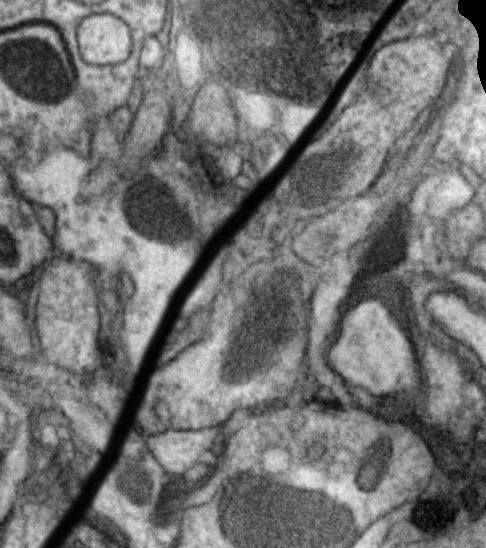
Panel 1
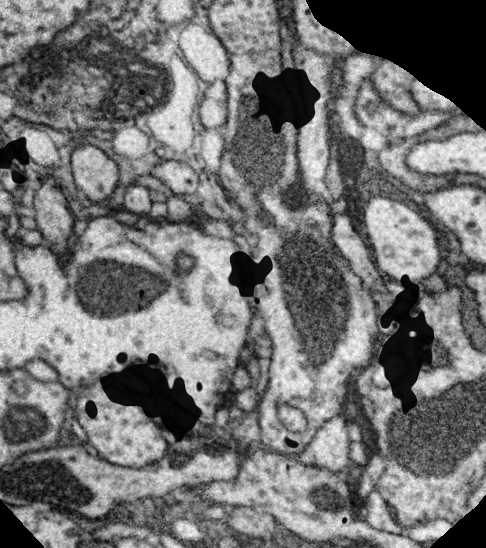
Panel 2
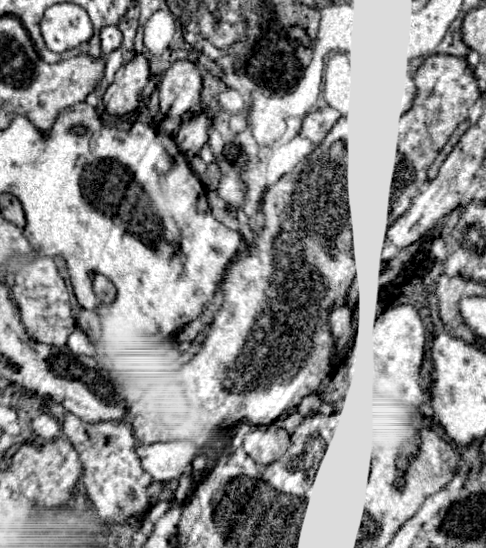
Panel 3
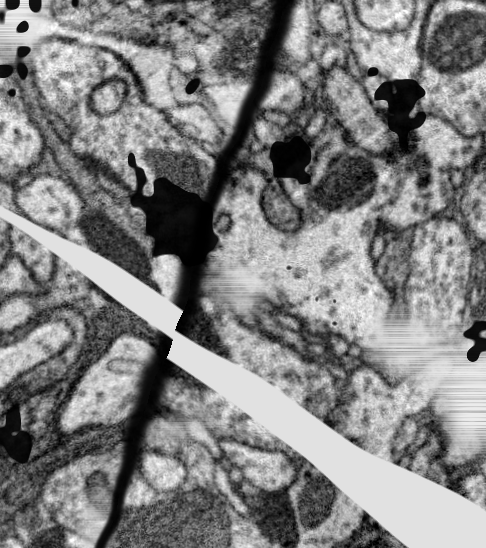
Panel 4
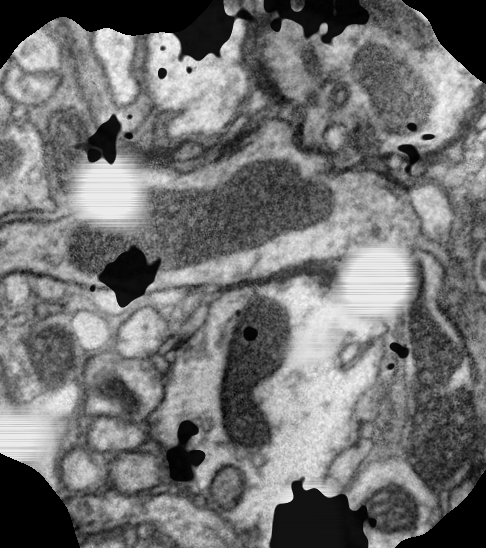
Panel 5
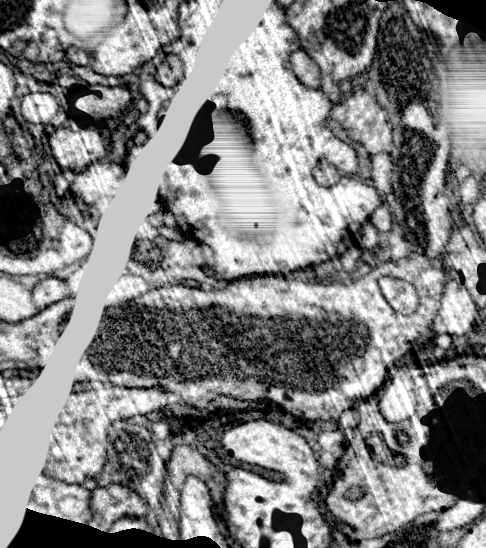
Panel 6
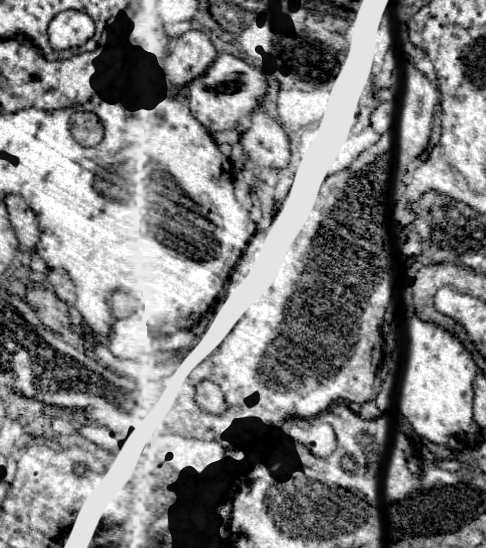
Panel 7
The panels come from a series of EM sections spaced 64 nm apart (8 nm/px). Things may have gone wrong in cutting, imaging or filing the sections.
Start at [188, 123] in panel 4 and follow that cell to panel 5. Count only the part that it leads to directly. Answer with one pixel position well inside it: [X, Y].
[51, 288]

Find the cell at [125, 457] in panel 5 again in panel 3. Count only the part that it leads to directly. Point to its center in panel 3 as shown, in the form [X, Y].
[123, 96]

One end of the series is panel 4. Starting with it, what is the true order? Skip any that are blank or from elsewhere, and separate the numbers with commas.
4, 1, 2, 3, 6, 7, 5

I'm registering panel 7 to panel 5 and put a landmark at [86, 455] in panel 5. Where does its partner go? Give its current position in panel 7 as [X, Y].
[194, 16]

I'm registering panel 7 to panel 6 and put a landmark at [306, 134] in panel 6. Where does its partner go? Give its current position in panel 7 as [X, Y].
[85, 256]

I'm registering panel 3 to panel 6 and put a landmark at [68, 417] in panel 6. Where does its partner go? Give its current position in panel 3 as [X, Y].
[474, 164]

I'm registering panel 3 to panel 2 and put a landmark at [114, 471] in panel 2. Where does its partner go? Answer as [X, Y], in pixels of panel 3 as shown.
[11, 333]

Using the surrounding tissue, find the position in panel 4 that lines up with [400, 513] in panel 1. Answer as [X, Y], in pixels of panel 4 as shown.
[76, 540]

